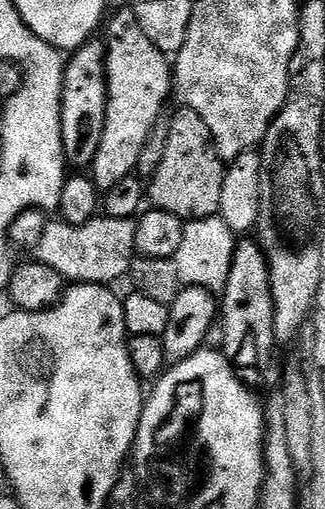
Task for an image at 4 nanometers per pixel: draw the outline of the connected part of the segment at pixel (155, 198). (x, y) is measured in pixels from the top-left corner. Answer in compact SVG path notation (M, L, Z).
M185 106L171 118L166 128L164 158L156 174L148 180L148 200L168 214L176 214L184 222L213 217L220 206L224 164L210 138L204 118Z

